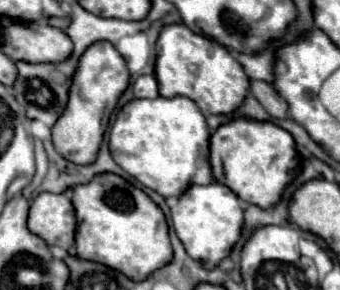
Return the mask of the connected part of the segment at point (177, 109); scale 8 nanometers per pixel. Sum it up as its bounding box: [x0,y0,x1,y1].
[109,97,213,197]

